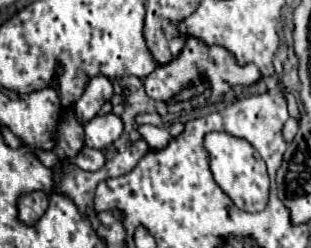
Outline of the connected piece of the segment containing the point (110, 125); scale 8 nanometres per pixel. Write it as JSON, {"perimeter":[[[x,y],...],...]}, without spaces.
{"perimeter":[[[101,114],[85,122],[85,146],[103,150],[123,134],[123,120],[117,114]]]}

